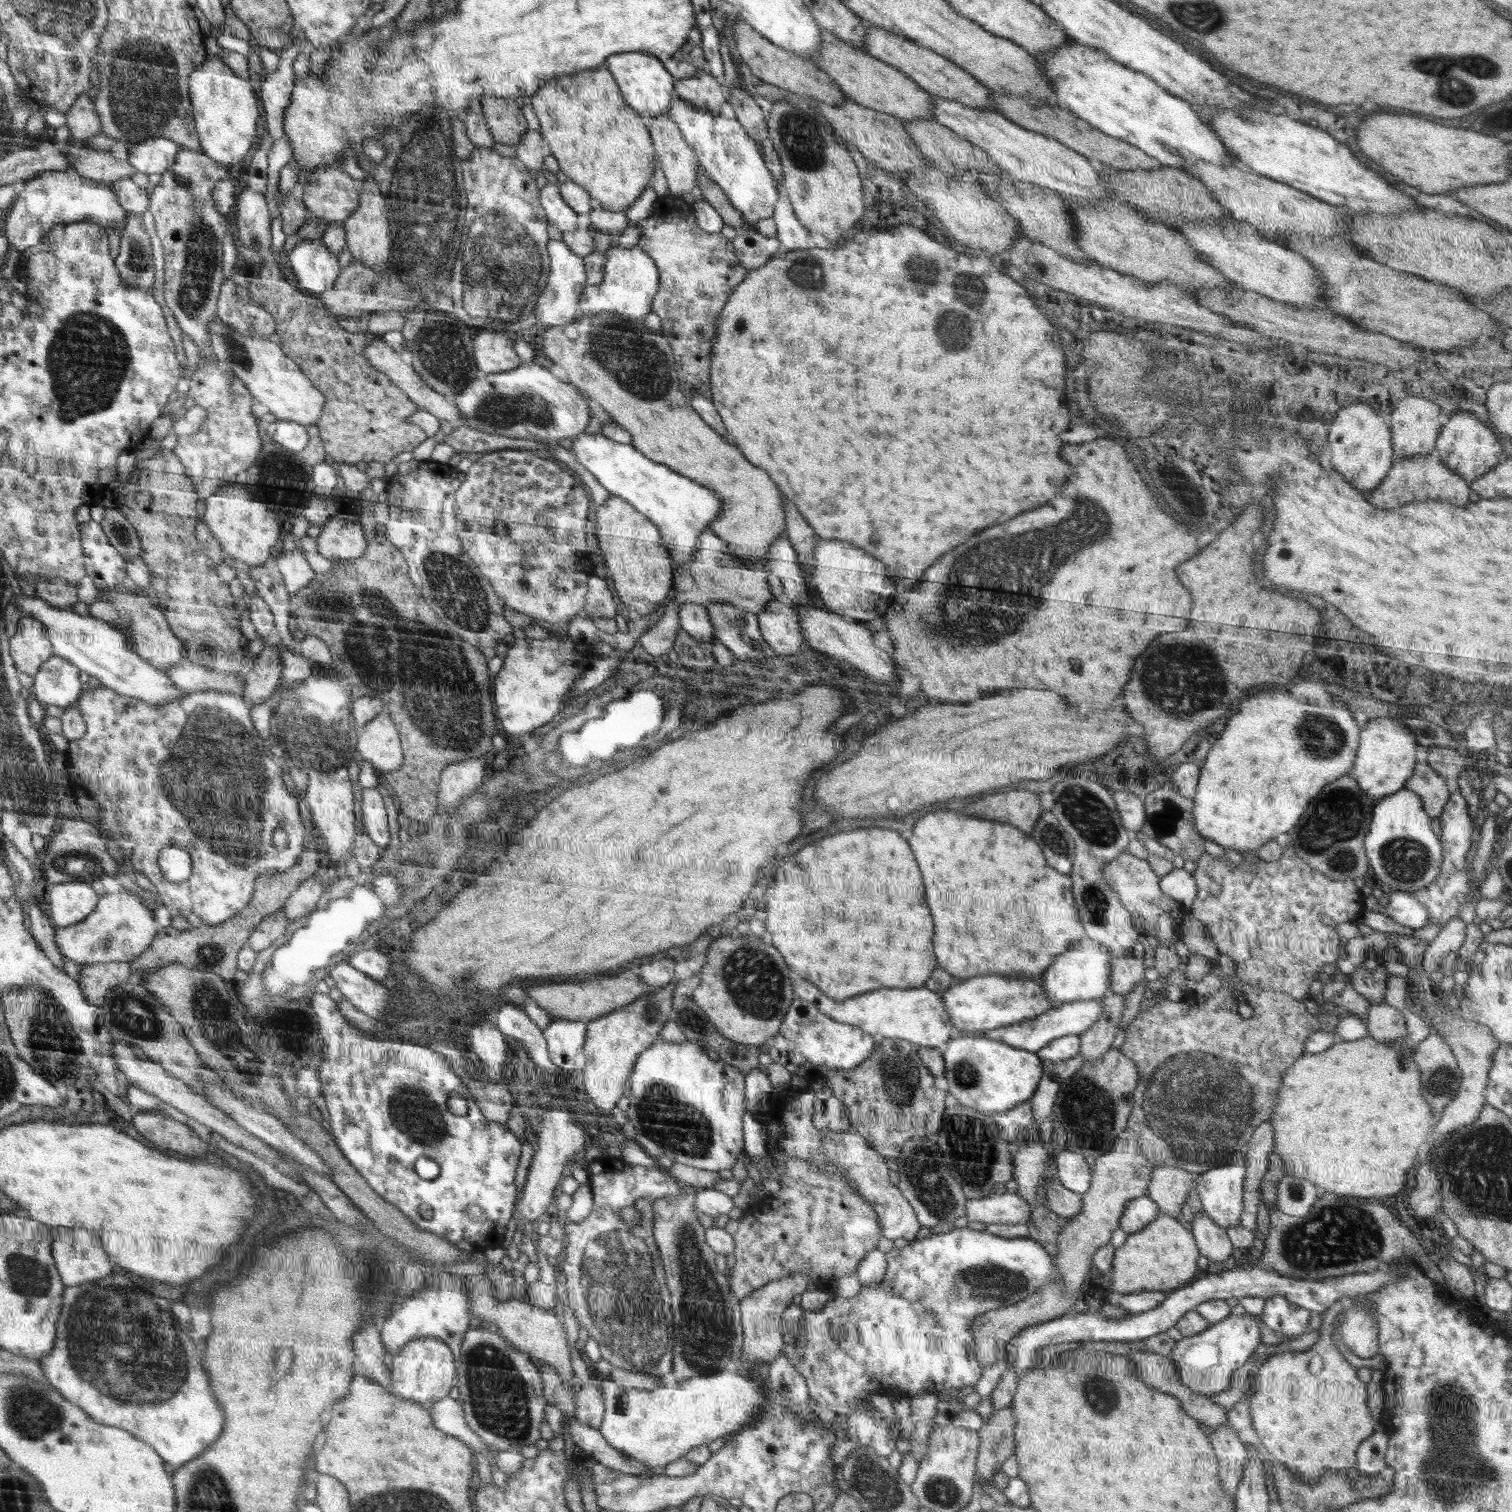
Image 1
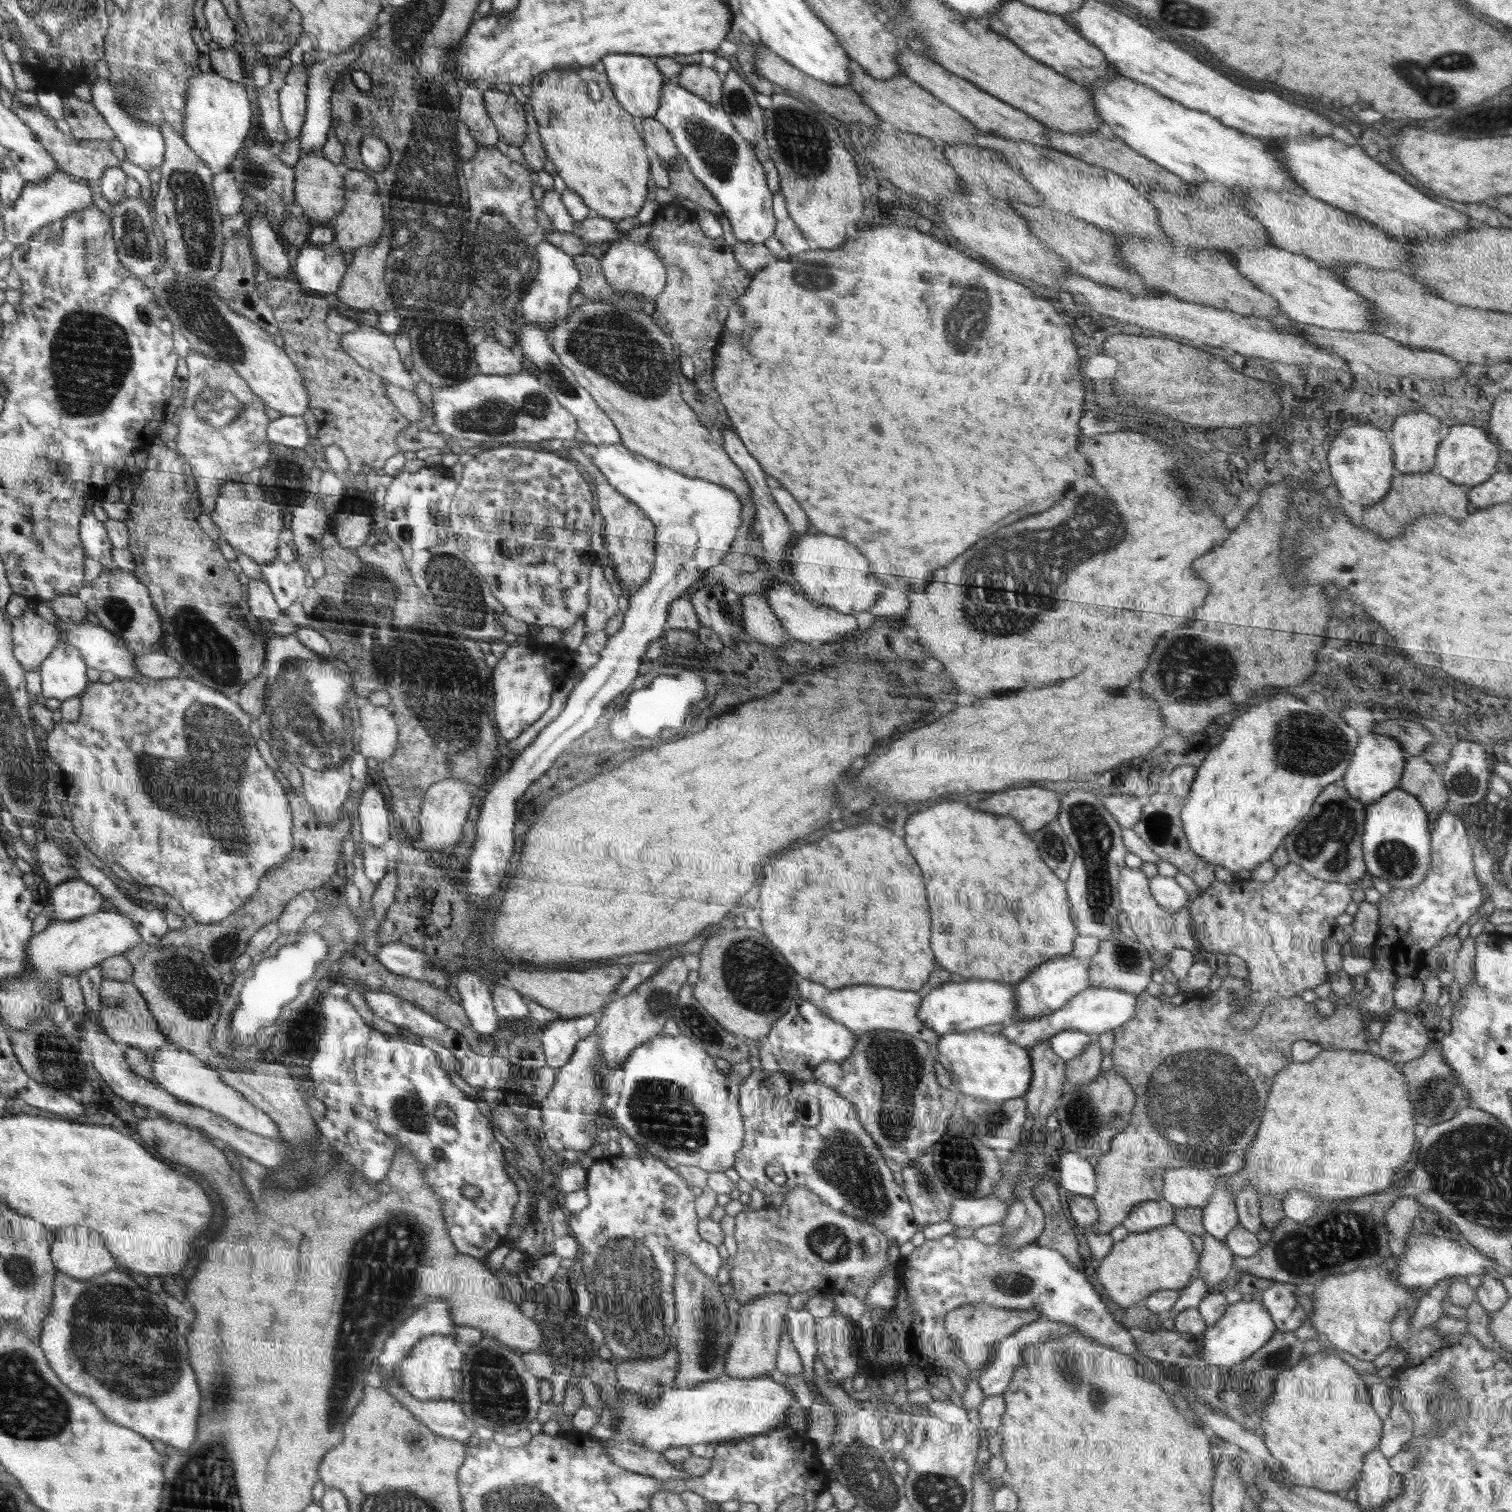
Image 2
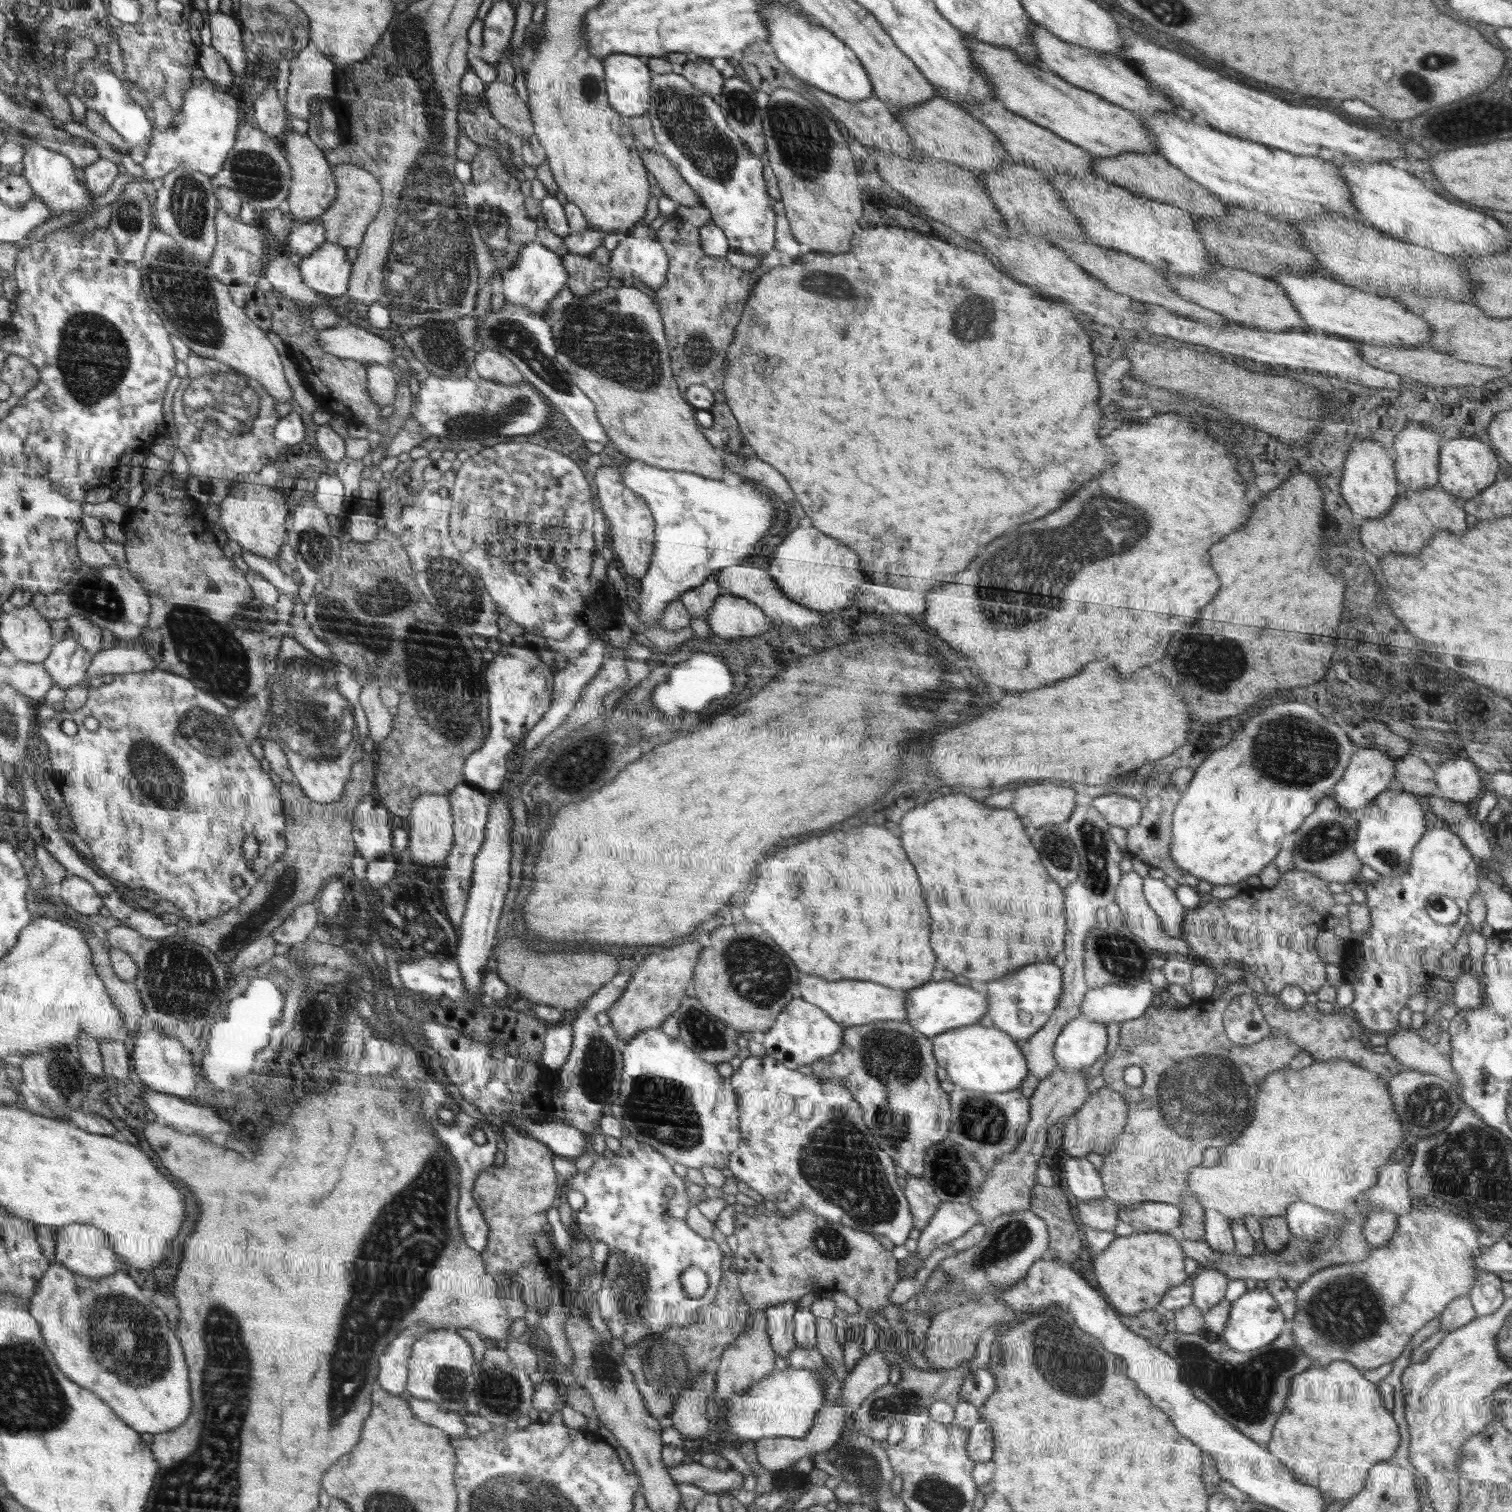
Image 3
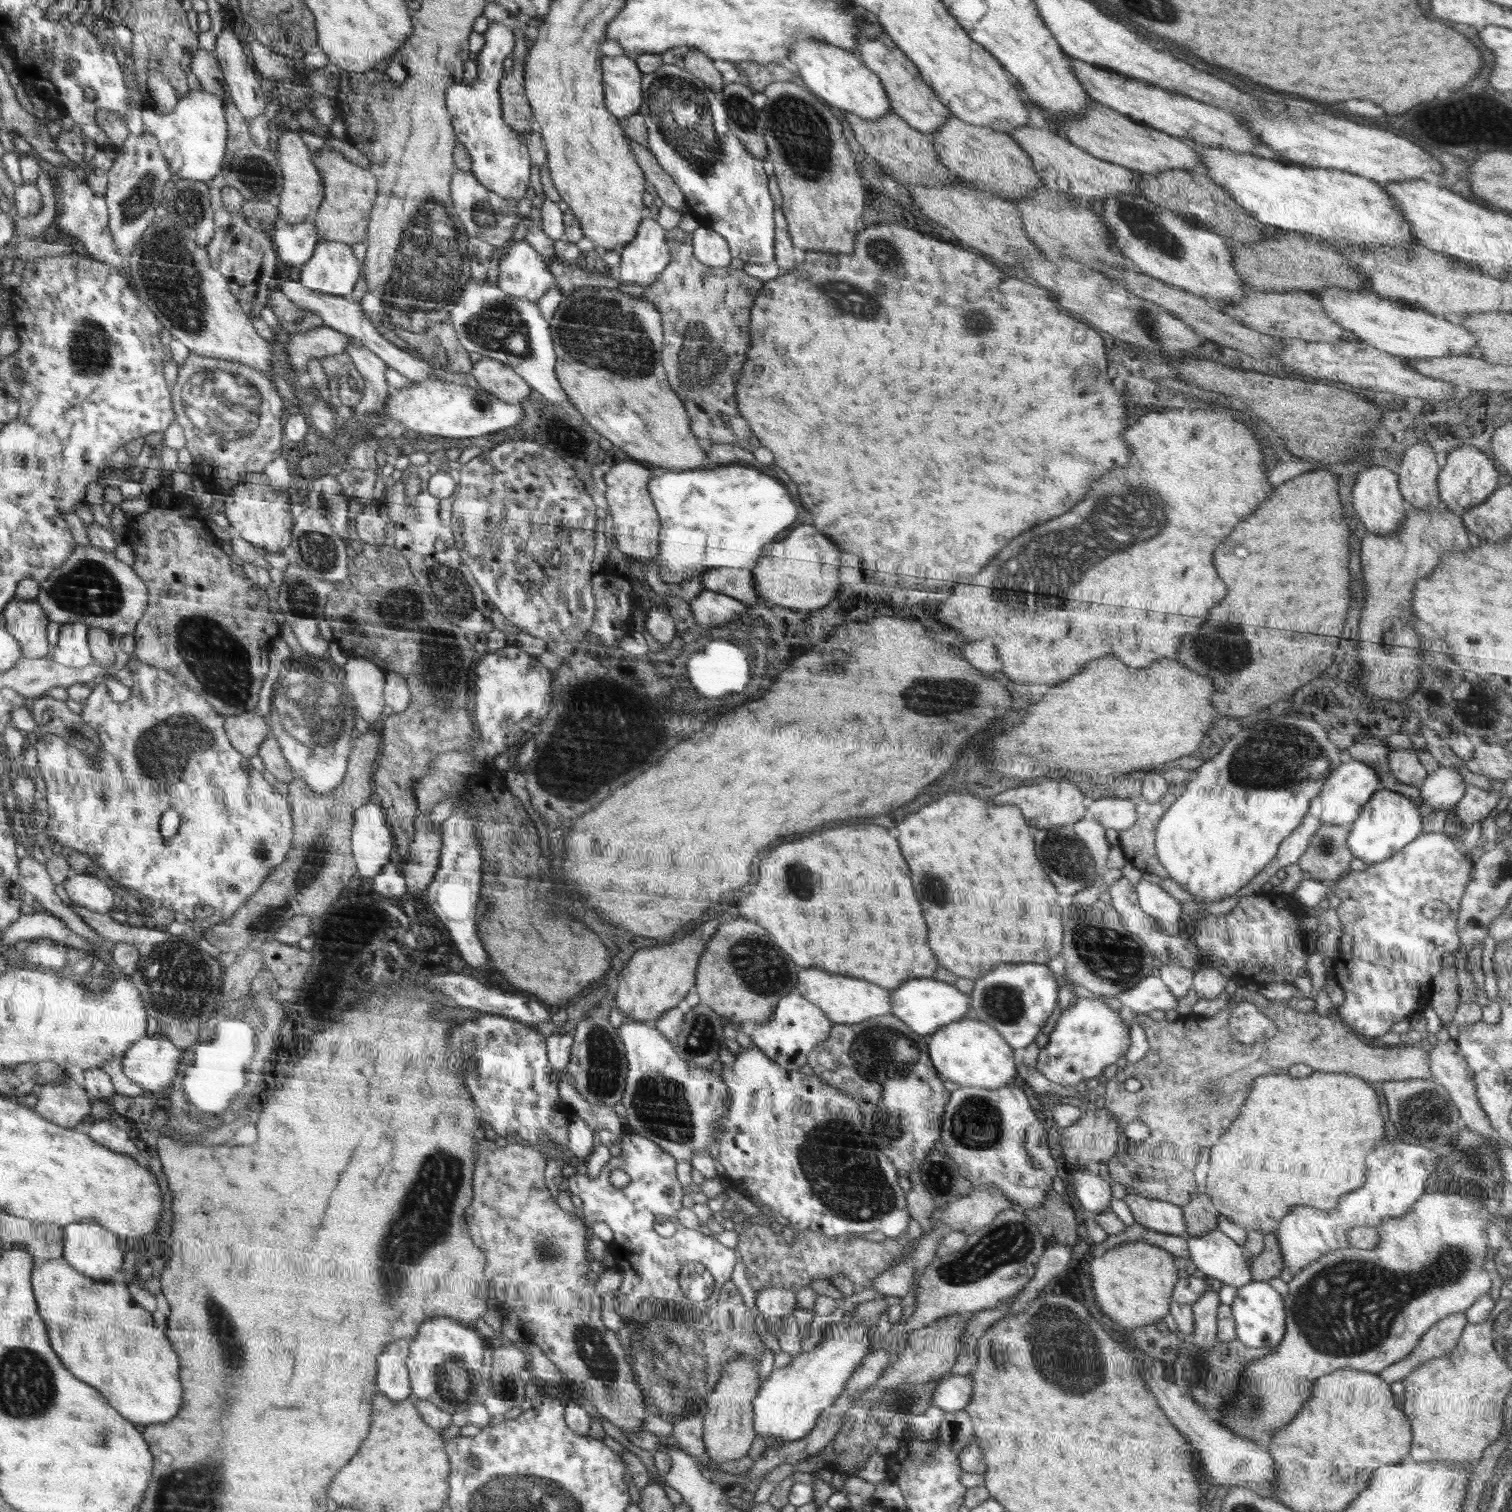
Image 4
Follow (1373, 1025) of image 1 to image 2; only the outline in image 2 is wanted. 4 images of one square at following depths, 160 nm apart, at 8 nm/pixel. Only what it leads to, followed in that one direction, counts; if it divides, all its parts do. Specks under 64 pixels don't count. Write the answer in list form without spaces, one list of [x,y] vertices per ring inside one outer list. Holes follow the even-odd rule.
[[[1406,1008],[1388,1014],[1378,1040],[1382,1059],[1405,1064],[1424,1055],[1433,1035],[1425,1019]]]

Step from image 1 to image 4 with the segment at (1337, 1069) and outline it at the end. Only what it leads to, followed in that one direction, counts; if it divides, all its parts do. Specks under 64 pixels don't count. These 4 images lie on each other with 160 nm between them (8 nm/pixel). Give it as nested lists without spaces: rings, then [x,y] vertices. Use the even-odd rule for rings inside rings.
[[[1314,1071],[1307,1078],[1295,1078],[1288,1074],[1257,1077],[1254,1086],[1250,1089],[1248,1098],[1246,1098],[1242,1114],[1226,1129],[1226,1134],[1220,1140],[1218,1139],[1218,1144],[1211,1146],[1210,1172],[1206,1178],[1205,1194],[1211,1198],[1215,1209],[1220,1215],[1234,1221],[1242,1228],[1256,1230],[1264,1234],[1277,1231],[1283,1218],[1295,1206],[1305,1204],[1326,1213],[1336,1209],[1345,1194],[1364,1186],[1366,1173],[1368,1172],[1364,1158],[1368,1156],[1368,1152],[1384,1136],[1384,1120],[1380,1116],[1380,1100],[1378,1100],[1378,1094],[1376,1094],[1371,1085],[1363,1079],[1348,1073],[1324,1073],[1321,1071]]]

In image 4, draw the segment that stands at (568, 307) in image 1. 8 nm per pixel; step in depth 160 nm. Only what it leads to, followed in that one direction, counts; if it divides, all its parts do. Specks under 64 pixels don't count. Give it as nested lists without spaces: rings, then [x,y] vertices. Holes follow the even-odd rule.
[[[527,240],[514,241],[509,247],[499,247],[499,265],[497,285],[516,298],[526,299],[537,303],[548,289],[556,286],[554,276],[548,270],[548,260],[535,249]]]

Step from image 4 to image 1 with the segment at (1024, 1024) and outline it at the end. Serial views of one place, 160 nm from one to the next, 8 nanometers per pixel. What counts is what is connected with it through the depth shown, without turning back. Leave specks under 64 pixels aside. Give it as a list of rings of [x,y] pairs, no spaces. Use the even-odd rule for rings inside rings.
[[[1084,937],[1049,966],[1042,976],[1043,988],[1053,1006],[1062,1003],[1100,999],[1108,994],[1110,982],[1110,957],[1107,946]]]

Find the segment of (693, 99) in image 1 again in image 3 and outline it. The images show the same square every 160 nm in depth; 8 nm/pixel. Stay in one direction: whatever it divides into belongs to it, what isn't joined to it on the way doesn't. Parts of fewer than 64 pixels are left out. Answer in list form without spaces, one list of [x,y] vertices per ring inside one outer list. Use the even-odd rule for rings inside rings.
[[[692,57],[683,64],[681,74],[688,82],[694,83],[703,94],[713,98],[724,90],[722,88],[722,84],[725,84],[723,74],[718,72],[718,69],[712,68],[710,64],[706,64],[706,60]]]

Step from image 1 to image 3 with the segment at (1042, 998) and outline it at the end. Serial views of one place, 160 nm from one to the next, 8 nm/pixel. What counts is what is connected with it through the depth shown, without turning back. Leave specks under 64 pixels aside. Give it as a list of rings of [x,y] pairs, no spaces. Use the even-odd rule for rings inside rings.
[[[925,982],[905,991],[905,1009],[906,1022],[932,1039],[947,1030],[986,1022],[988,1001],[987,994],[976,991],[971,986],[956,982]]]

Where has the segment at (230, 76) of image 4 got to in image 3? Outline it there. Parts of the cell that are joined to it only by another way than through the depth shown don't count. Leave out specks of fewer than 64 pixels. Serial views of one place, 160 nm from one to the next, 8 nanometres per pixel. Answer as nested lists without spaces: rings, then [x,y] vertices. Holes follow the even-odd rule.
[[[218,11],[210,13],[207,21],[211,28],[211,45],[226,60],[234,78],[244,77],[246,54],[242,48],[242,34],[236,20]]]

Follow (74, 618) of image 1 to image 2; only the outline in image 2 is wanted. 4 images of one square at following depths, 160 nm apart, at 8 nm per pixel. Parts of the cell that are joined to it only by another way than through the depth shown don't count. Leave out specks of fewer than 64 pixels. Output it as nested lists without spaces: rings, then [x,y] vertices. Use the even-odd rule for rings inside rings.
[[[86,618],[82,623],[72,623],[56,619],[56,626],[60,626],[60,641],[70,643],[80,650],[84,660],[88,663],[88,668],[95,668],[100,672],[113,672],[118,679],[131,679],[137,677],[139,672],[135,669],[134,659],[136,653],[129,651],[128,645],[120,636],[106,631],[102,626],[94,626]]]

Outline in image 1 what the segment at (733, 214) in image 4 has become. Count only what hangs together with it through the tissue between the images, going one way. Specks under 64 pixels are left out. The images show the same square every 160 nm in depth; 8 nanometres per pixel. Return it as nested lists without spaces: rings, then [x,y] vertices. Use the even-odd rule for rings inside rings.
[[[676,99],[671,110],[668,110],[668,117],[681,130],[690,149],[696,152],[701,172],[720,186],[750,230],[756,230],[756,222],[772,217],[772,208],[779,200],[779,189],[770,176],[770,170],[764,166],[756,142],[740,121],[698,110],[692,105],[684,99]]]

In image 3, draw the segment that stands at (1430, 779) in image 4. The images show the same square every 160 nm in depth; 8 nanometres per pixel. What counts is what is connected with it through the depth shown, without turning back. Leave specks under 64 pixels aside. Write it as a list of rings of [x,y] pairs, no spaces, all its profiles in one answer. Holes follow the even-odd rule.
[[[1460,750],[1457,760],[1446,761],[1435,770],[1436,794],[1451,801],[1467,803],[1485,789],[1482,773]]]

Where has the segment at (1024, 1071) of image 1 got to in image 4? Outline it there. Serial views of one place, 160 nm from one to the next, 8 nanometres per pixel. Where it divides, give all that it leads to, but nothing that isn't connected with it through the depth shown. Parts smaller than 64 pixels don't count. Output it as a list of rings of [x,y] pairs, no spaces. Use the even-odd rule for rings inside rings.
[[[973,1016],[951,1022],[932,1034],[928,1042],[928,1055],[940,1079],[952,1081],[961,1087],[998,1089],[1011,1085],[1018,1076],[1012,1047],[997,1030]]]

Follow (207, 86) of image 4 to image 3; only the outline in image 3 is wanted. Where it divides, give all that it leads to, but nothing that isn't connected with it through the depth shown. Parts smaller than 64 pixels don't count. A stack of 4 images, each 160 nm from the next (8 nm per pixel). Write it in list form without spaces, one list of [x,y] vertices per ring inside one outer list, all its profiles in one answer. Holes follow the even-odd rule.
[[[210,44],[208,46],[200,46],[200,58],[198,64],[204,72],[203,79],[212,81],[216,87],[223,88],[223,90],[230,90],[235,88],[237,82],[230,70],[230,66],[220,53]]]

